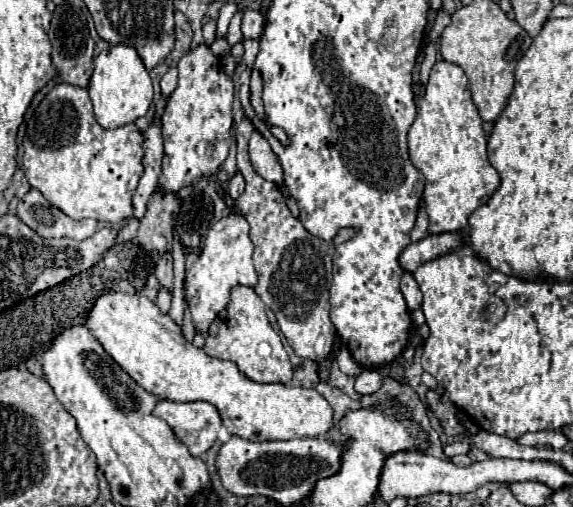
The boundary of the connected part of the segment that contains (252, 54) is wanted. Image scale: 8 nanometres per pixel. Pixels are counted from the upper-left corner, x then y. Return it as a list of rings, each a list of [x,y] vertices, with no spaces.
[[[243,40],[243,46],[245,46],[245,64],[247,64],[247,68],[253,68],[257,52],[259,52],[259,42],[257,40]]]

